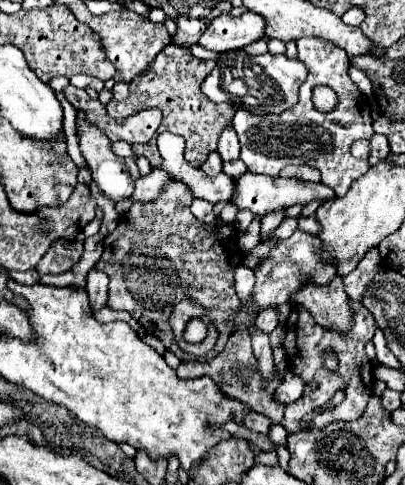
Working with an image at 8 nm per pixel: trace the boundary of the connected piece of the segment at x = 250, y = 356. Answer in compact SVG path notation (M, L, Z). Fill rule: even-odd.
M238 330L230 336L230 340L226 342L226 348L216 356L216 358L210 358L210 360L190 360L190 362L182 362L178 366L178 376L180 378L200 378L200 376L210 376L218 386L220 390L224 390L228 396L240 400L240 402L248 402L256 412L260 414L266 414L274 424L280 424L284 420L284 410L286 410L286 404L274 400L274 392L276 388L280 386L280 376L278 376L278 370L274 370L274 376L272 378L262 378L260 374L260 366L258 366L258 360L252 352L252 346L250 346L250 334L248 330Z

